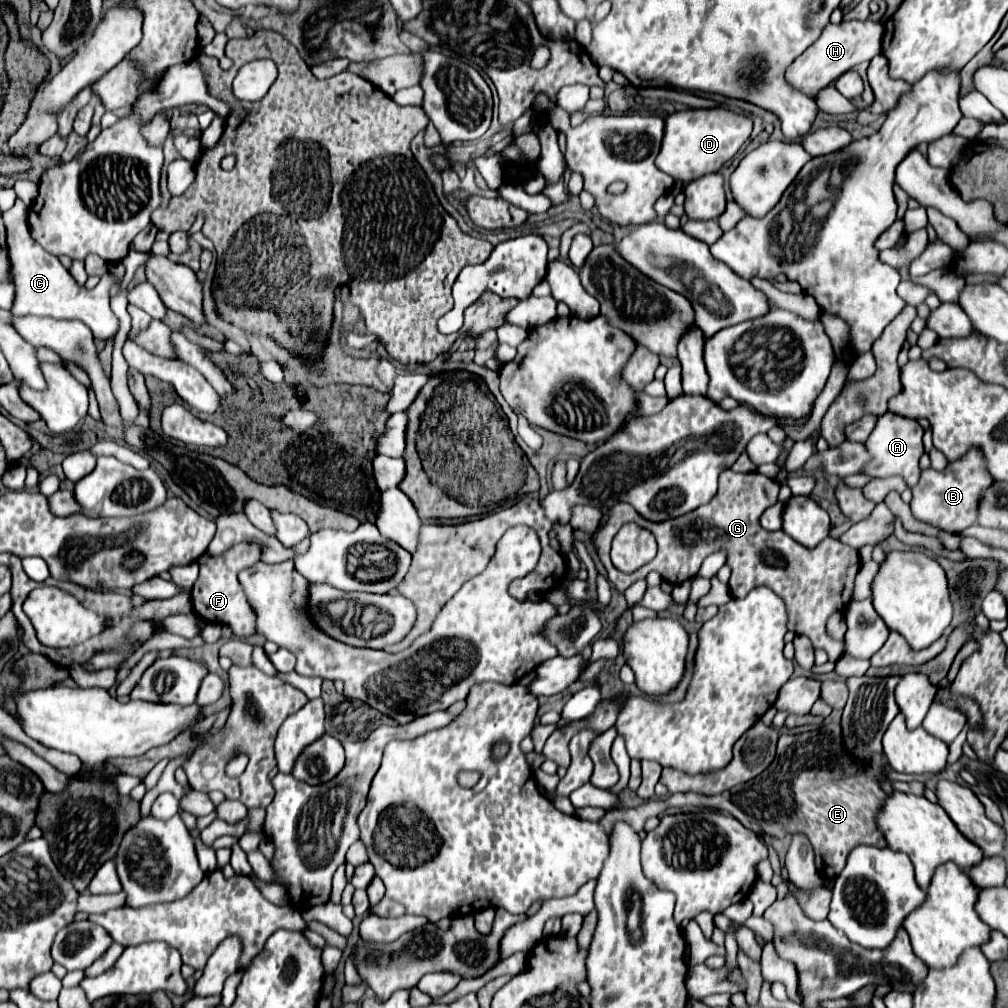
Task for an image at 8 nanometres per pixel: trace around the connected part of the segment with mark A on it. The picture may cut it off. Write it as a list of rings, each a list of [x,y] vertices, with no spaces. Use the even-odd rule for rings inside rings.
[[[885,412],[879,416],[875,430],[867,438],[867,448],[873,454],[873,460],[863,468],[865,474],[875,478],[887,478],[887,476],[903,476],[911,488],[911,484],[917,484],[919,476],[919,458],[923,454],[923,428],[917,424],[917,420],[909,420],[891,412]]]

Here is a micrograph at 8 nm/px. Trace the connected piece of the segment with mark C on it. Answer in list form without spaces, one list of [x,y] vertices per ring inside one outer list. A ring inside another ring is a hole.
[[[21,200],[7,212],[3,212],[3,222],[7,230],[7,252],[9,252],[9,280],[15,286],[15,298],[11,306],[13,316],[49,316],[55,320],[81,320],[91,328],[95,338],[109,338],[119,330],[119,320],[109,306],[109,288],[115,282],[111,274],[105,274],[101,282],[85,290],[79,286],[69,270],[57,260],[57,256],[45,252],[29,234],[27,228],[27,208]]]

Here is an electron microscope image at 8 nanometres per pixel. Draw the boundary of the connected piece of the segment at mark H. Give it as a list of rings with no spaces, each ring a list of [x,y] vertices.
[[[851,20],[841,24],[827,24],[821,32],[821,36],[785,70],[785,80],[791,88],[815,96],[819,90],[823,90],[829,82],[837,80],[843,72],[851,70],[855,64],[869,62],[877,54],[881,53],[881,38],[883,38],[883,26],[881,22],[869,22],[869,20]]]

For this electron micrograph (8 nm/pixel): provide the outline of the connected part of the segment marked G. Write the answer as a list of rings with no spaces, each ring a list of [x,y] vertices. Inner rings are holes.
[[[723,470],[719,474],[719,490],[711,498],[709,504],[703,504],[683,516],[665,520],[665,522],[651,522],[645,520],[631,504],[615,504],[611,508],[611,516],[607,526],[597,534],[597,550],[599,558],[607,570],[607,580],[619,590],[627,590],[639,578],[645,578],[643,572],[625,574],[619,572],[609,558],[611,540],[619,532],[619,528],[627,522],[637,522],[639,526],[653,530],[659,550],[653,560],[653,570],[661,574],[671,586],[685,582],[687,578],[695,576],[699,564],[713,554],[715,550],[723,550],[727,554],[727,566],[731,566],[731,596],[743,598],[749,590],[757,586],[771,588],[781,600],[785,600],[787,608],[787,628],[795,634],[803,634],[811,640],[813,648],[823,648],[829,654],[829,660],[835,662],[843,652],[843,642],[833,640],[825,632],[827,618],[831,612],[843,612],[845,606],[851,602],[853,580],[859,572],[859,554],[855,548],[841,544],[839,540],[821,542],[817,548],[807,550],[791,540],[783,530],[767,532],[759,526],[759,516],[765,508],[773,506],[779,496],[779,482],[767,478],[759,472],[737,474],[731,470]]]

